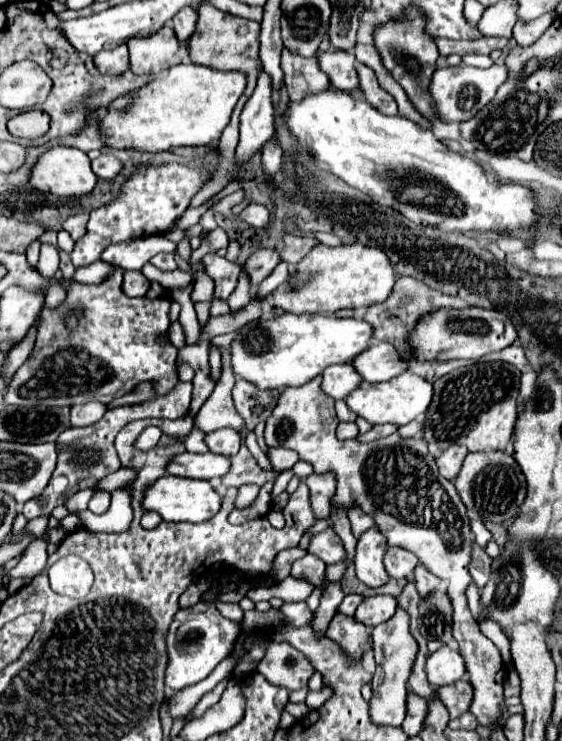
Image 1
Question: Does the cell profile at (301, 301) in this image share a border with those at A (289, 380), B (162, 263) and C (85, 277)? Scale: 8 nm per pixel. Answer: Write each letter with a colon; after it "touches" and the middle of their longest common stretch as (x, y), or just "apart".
A: touches (310, 312)
B: apart
C: apart

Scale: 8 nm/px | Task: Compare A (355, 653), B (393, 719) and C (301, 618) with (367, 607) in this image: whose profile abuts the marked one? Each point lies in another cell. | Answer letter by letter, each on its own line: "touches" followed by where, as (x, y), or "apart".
A: touches (361, 623)
B: touches (387, 620)
C: apart

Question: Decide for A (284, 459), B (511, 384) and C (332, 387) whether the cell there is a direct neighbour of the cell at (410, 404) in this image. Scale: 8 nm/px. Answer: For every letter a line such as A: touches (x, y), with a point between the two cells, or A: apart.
A: apart
B: touches (432, 396)
C: touches (354, 389)

